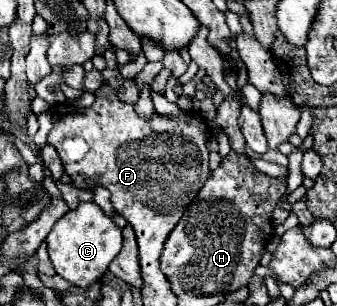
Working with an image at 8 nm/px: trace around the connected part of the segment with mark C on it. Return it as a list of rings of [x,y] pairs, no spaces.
[[[80,202],[76,210],[70,210],[54,224],[50,234],[46,236],[46,244],[48,244],[48,256],[54,264],[56,274],[72,282],[74,286],[86,290],[92,282],[96,282],[108,270],[108,264],[120,252],[122,232],[112,222],[112,218],[108,218],[100,210],[98,204]]]

